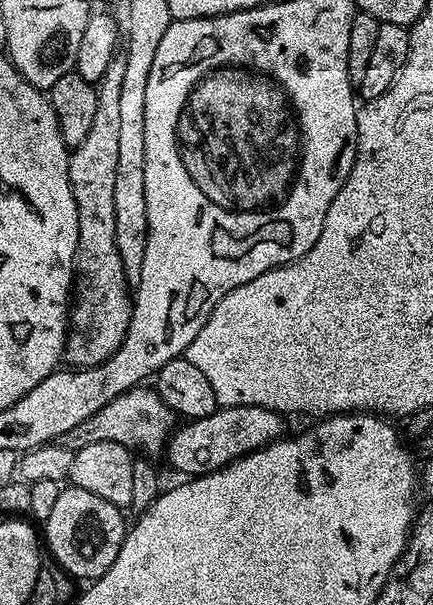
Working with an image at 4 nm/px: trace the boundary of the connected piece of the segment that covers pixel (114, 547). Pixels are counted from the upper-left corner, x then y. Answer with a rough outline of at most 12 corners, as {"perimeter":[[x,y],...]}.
{"perimeter":[[62,488],[43,522],[52,560],[102,577],[125,541],[118,506]]}

